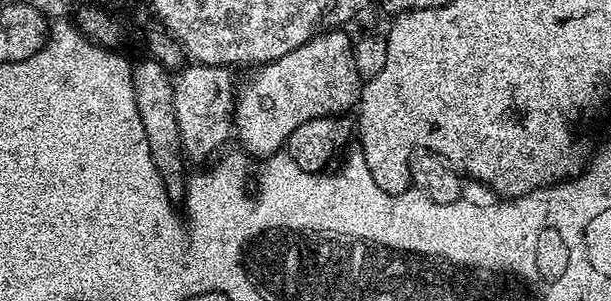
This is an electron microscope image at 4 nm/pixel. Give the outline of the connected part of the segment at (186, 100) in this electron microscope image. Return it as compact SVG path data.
M191 64L174 79L175 111L179 125L179 140L188 159L206 163L214 150L219 150L233 134L232 71L225 66Z

